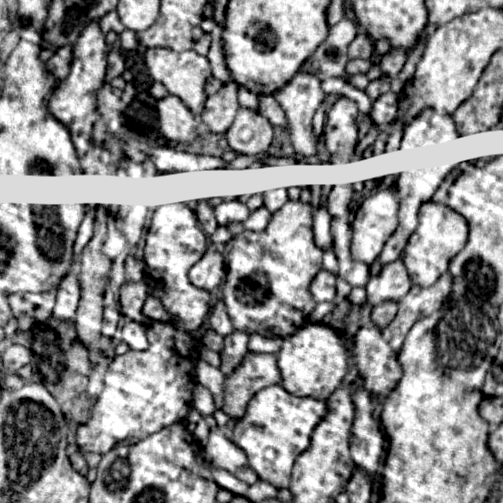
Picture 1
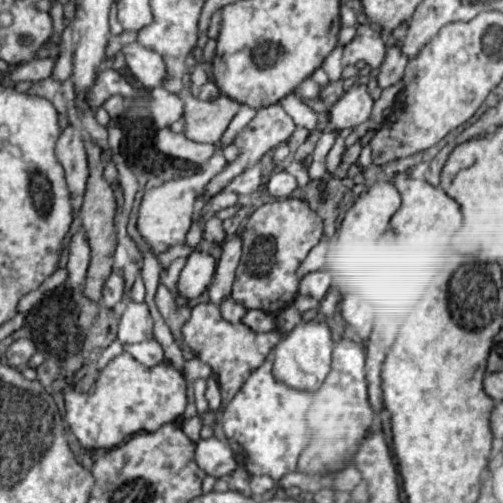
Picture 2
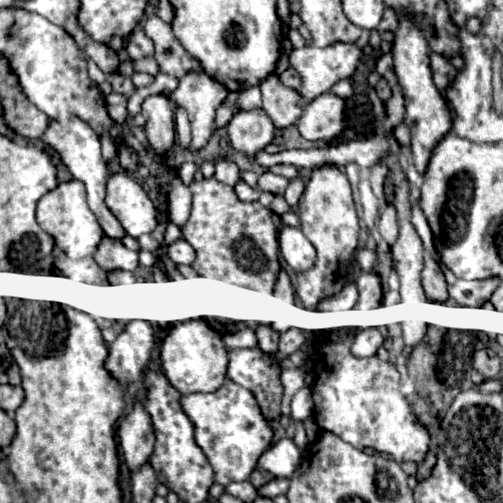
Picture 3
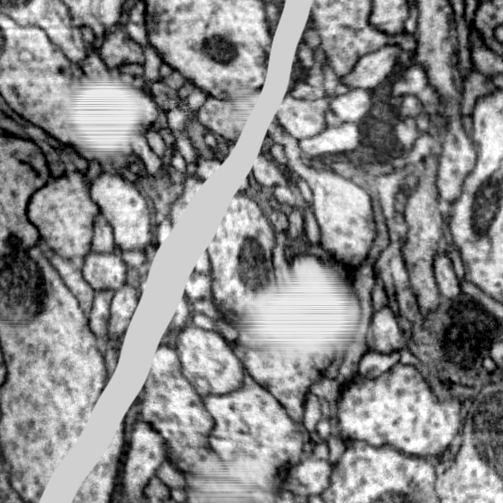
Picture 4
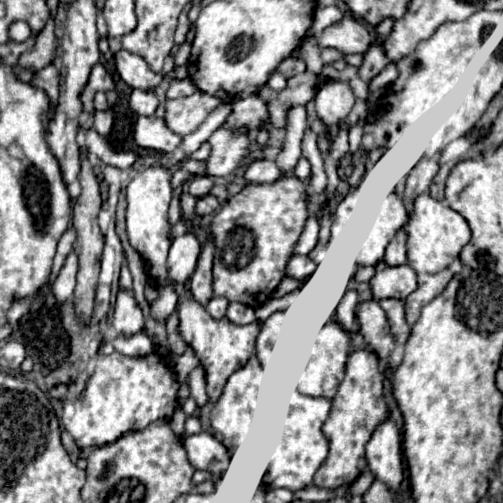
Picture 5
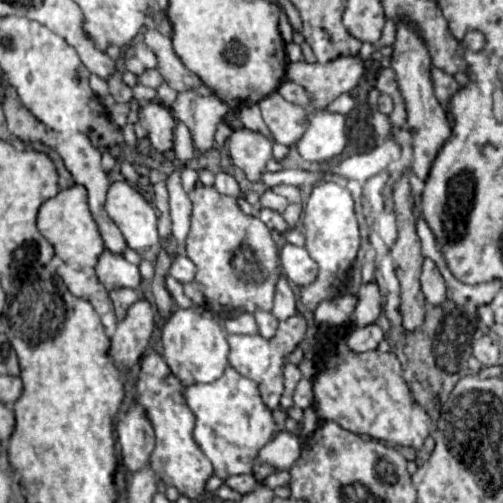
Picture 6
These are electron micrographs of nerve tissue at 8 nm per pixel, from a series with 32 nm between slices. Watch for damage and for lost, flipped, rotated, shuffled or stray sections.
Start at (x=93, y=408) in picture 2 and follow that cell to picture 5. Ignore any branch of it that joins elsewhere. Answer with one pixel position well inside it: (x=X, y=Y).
(x=122, y=395)

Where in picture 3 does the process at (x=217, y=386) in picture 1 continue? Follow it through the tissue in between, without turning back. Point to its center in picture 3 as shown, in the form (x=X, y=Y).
(x=293, y=379)

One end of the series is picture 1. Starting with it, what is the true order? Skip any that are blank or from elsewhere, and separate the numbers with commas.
1, 3, 6, 5, 4, 2

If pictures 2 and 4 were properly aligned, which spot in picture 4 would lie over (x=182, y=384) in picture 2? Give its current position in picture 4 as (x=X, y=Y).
(x=342, y=404)

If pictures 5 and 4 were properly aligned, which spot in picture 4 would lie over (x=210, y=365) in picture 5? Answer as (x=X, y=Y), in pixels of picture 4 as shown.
(x=297, y=390)

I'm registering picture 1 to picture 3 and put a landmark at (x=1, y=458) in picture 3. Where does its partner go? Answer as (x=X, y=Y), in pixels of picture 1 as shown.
(x=502, y=472)

